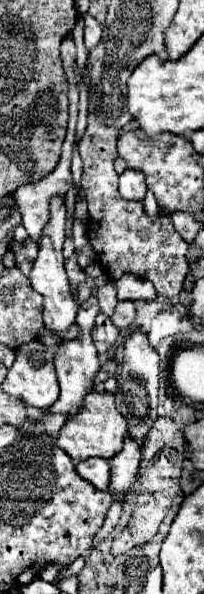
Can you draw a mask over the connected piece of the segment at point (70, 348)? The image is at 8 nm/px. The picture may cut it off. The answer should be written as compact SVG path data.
M92 295L86 303L80 305L78 315L76 315L76 323L82 327L82 335L74 341L64 341L56 353L56 375L58 375L58 383L60 383L60 397L58 401L48 409L48 413L52 415L64 415L64 417L74 417L78 415L78 411L82 411L84 407L84 397L94 389L94 377L100 369L100 359L96 353L96 347L90 339L90 329L94 325L94 317L98 315L98 301Z

